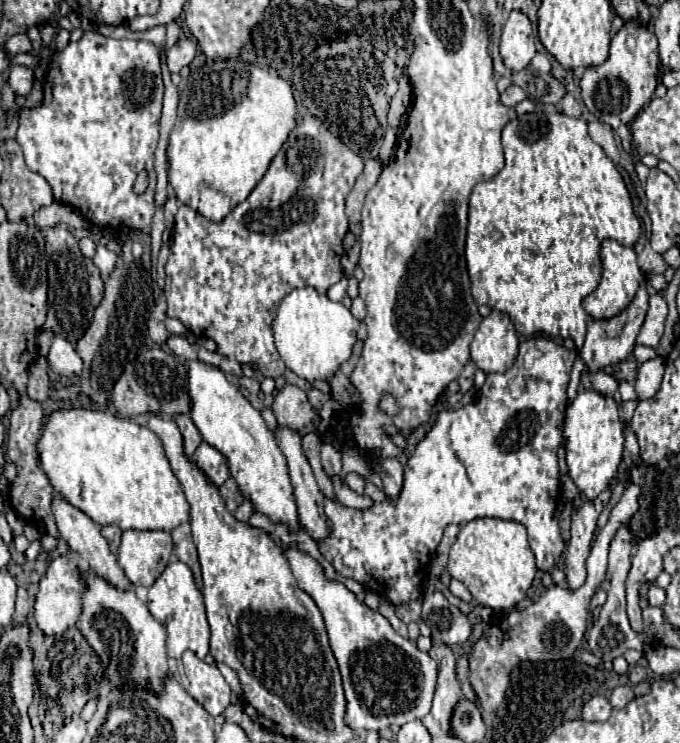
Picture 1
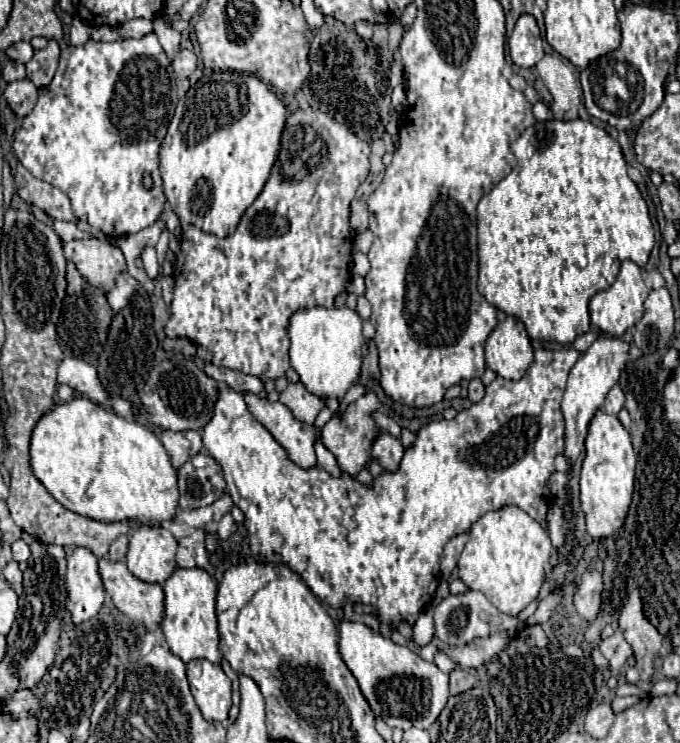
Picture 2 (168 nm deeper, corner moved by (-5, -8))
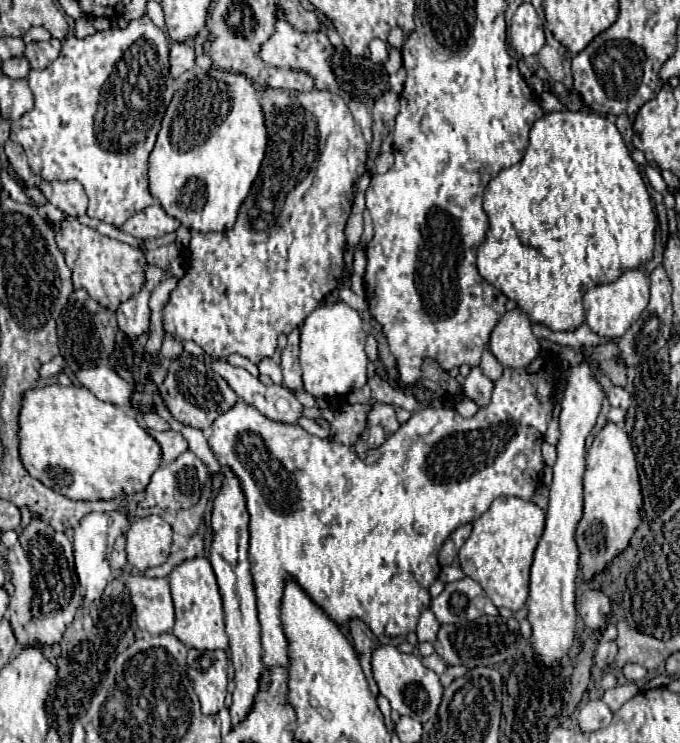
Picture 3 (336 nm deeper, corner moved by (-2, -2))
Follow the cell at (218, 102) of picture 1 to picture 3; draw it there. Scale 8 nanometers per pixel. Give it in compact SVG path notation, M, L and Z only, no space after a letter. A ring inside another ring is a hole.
M209 69L195 79L183 83L167 107L155 149L149 157L151 195L161 203L167 215L179 219L185 227L193 231L227 231L235 225L237 211L259 173L265 149L267 127L261 111L261 95L257 93L253 81L241 73Z

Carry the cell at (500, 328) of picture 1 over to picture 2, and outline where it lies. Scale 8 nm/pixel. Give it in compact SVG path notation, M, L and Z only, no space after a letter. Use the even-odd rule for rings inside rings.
M518 317L498 323L486 341L486 365L504 379L518 381L534 361L526 327Z

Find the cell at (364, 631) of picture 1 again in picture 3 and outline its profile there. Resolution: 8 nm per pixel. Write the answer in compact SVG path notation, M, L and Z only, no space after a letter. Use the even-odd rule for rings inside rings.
M379 645L371 653L371 669L381 695L389 699L393 711L397 711L399 715L409 715L413 719L419 719L421 723L425 723L429 717L435 715L443 697L443 685L439 681L439 675L427 669L417 655L401 653L393 645Z

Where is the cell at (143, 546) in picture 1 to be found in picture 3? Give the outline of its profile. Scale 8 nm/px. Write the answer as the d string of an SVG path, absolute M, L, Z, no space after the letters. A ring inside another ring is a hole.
M159 515L137 519L125 533L127 537L127 561L139 571L163 565L171 549L171 527Z

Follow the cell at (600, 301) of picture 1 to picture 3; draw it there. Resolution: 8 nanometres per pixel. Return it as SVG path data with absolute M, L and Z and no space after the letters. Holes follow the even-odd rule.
M625 269L617 281L595 285L583 295L585 317L589 327L597 335L611 337L611 339L619 339L627 331L627 327L631 327L631 323L639 319L647 303L649 303L649 281L641 269Z

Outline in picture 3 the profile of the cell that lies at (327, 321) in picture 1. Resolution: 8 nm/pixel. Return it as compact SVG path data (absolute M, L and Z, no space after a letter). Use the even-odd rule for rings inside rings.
M337 301L321 305L301 325L301 353L305 391L313 397L347 395L367 383L367 355L365 355L365 327L361 315L347 303Z

